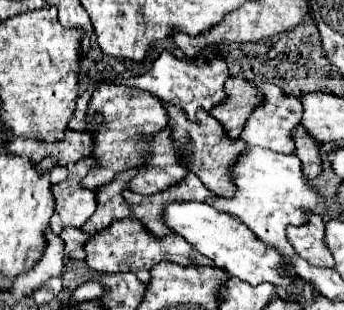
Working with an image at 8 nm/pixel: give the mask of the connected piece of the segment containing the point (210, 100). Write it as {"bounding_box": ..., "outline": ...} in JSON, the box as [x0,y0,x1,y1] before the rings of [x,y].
{"bounding_box":[106,50,229,120],"outline":[[[165,50],[155,60],[155,64],[153,64],[153,68],[149,72],[134,78],[117,78],[114,81],[106,80],[106,82],[143,88],[143,90],[163,98],[165,102],[171,102],[171,104],[179,106],[189,120],[195,120],[197,108],[211,110],[211,108],[215,108],[215,104],[227,100],[227,92],[225,92],[225,80],[227,78],[229,78],[229,68],[227,68],[227,62],[221,56],[215,58],[215,62],[211,62],[207,66],[195,66],[195,64],[189,64],[185,60],[175,58],[173,54],[169,54]]]}

